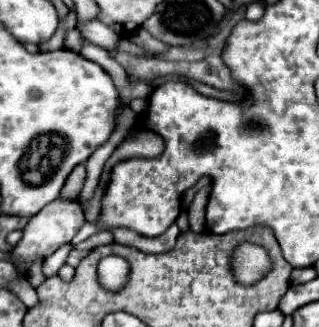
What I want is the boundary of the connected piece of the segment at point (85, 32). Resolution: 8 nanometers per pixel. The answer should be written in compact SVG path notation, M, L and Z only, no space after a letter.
M76 19L76 27L80 27L80 33L82 37L86 37L90 43L94 45L100 45L104 49L112 49L116 45L116 41L120 39L118 33L114 33L110 27L106 27L104 23L100 23L98 19L90 19L90 21L84 21L84 25L80 25L80 21Z

